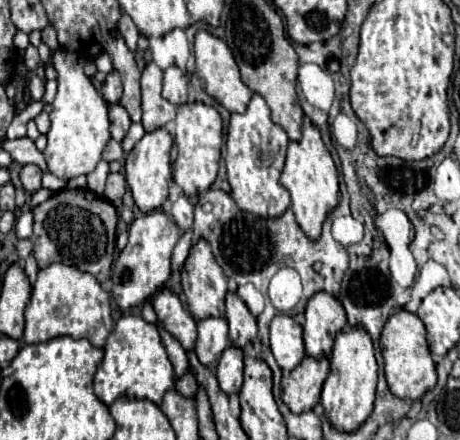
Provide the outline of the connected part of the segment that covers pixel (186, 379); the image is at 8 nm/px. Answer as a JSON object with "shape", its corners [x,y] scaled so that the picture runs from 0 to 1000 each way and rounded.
{"shape":[[[407,843],[398,857],[385,857],[380,870],[376,870],[380,884],[389,884],[389,893],[398,893],[402,902],[424,902],[424,889],[428,889],[428,866],[420,857],[415,843]]]}

